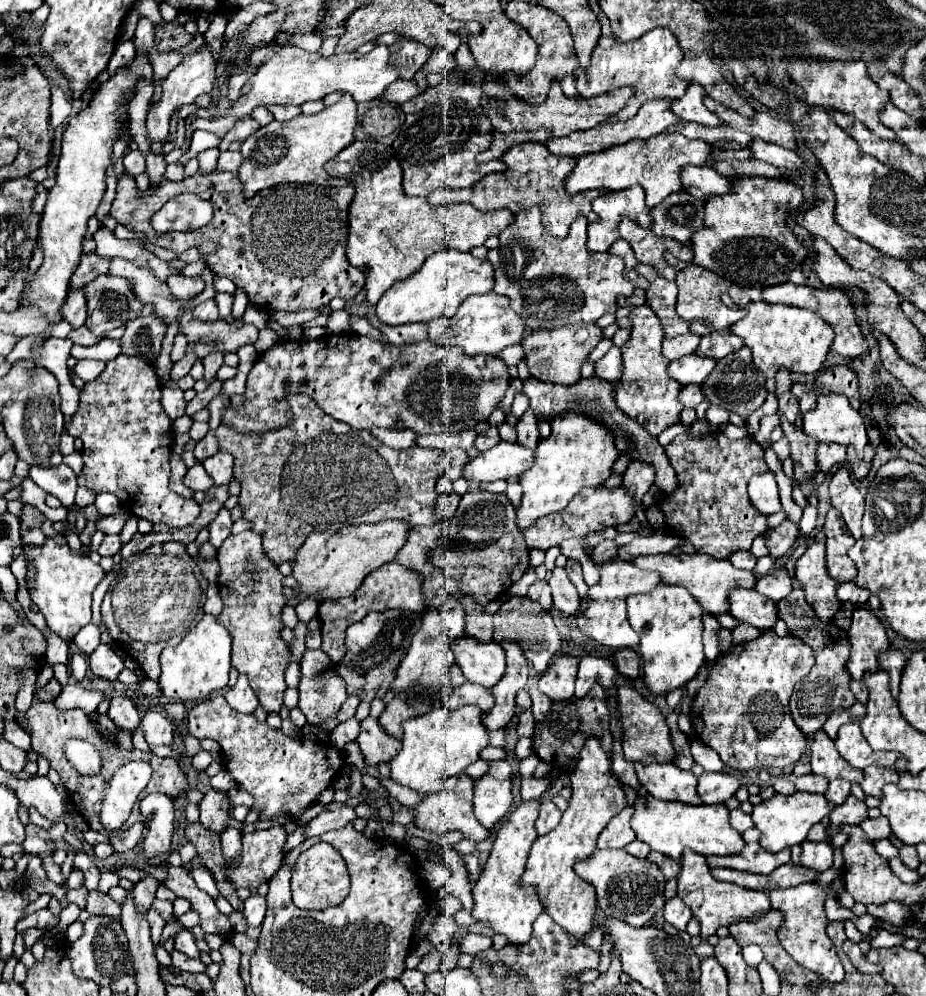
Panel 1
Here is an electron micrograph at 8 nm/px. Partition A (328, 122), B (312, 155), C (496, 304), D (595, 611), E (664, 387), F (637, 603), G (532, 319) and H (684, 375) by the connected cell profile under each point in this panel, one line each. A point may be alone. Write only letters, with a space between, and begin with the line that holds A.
A B
C
D
E
F
G
H

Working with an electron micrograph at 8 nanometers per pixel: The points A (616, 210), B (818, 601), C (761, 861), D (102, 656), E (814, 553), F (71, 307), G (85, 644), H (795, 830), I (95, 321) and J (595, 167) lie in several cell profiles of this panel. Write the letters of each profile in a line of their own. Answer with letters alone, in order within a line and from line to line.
A
B E
C
D
F
G
H
I
J

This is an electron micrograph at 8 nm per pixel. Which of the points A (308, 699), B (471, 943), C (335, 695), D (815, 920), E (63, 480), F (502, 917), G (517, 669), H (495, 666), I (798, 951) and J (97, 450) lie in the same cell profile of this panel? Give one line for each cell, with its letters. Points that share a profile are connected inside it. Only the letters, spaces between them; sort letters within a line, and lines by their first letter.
A C
B
D I
E
F
G
H
J

